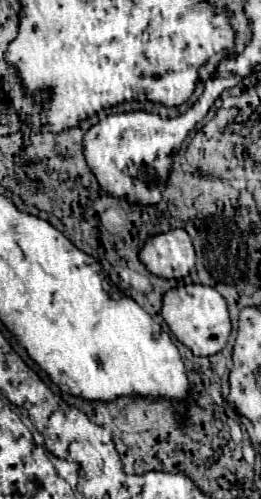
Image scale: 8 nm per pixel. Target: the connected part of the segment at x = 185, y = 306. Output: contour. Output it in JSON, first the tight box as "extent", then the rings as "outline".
{"extent":[162,284,232,356],"outline":[[[202,284],[178,286],[178,288],[172,288],[170,292],[166,292],[162,316],[164,316],[166,324],[170,326],[170,330],[174,332],[174,336],[186,348],[190,348],[194,356],[218,354],[226,346],[230,332],[232,332],[232,322],[228,316],[226,300],[214,288],[202,286]]]}

